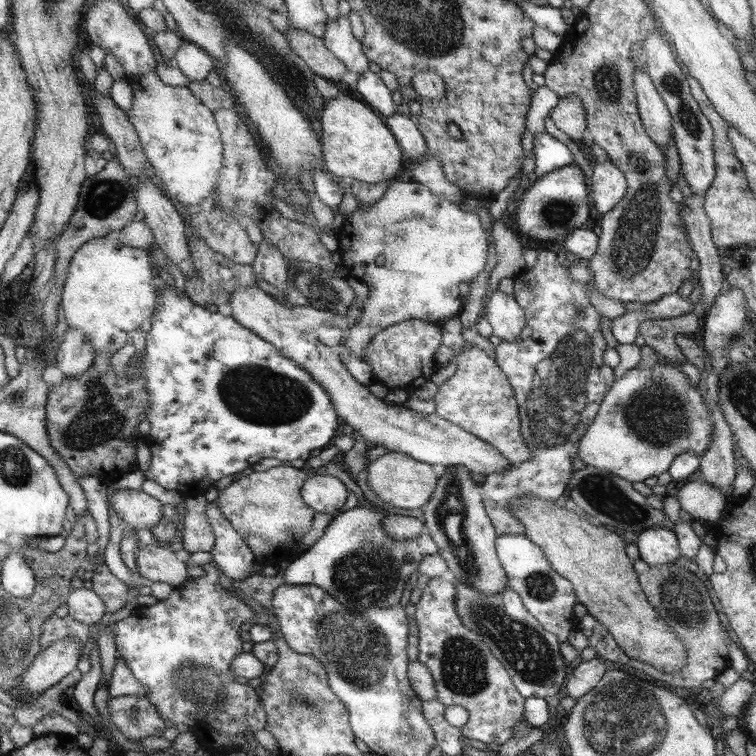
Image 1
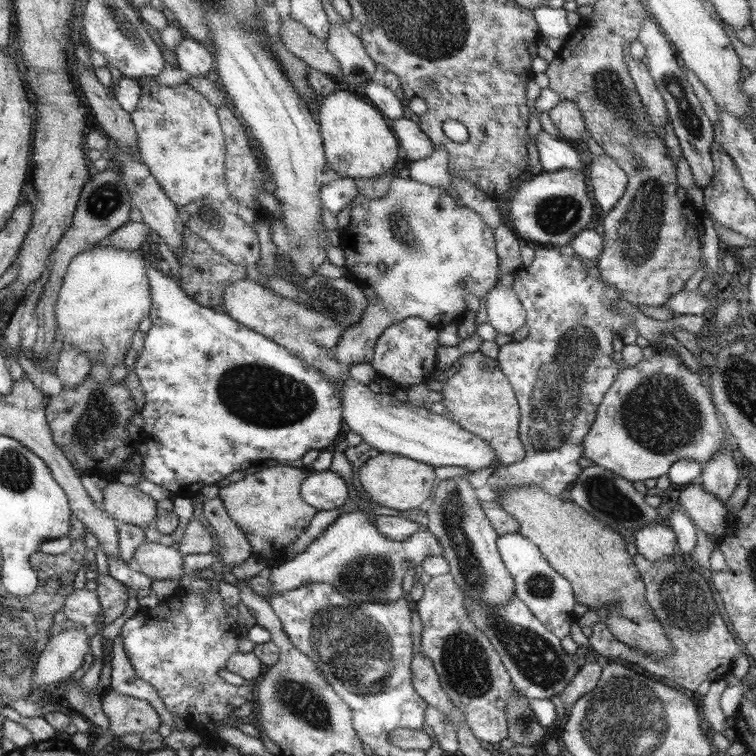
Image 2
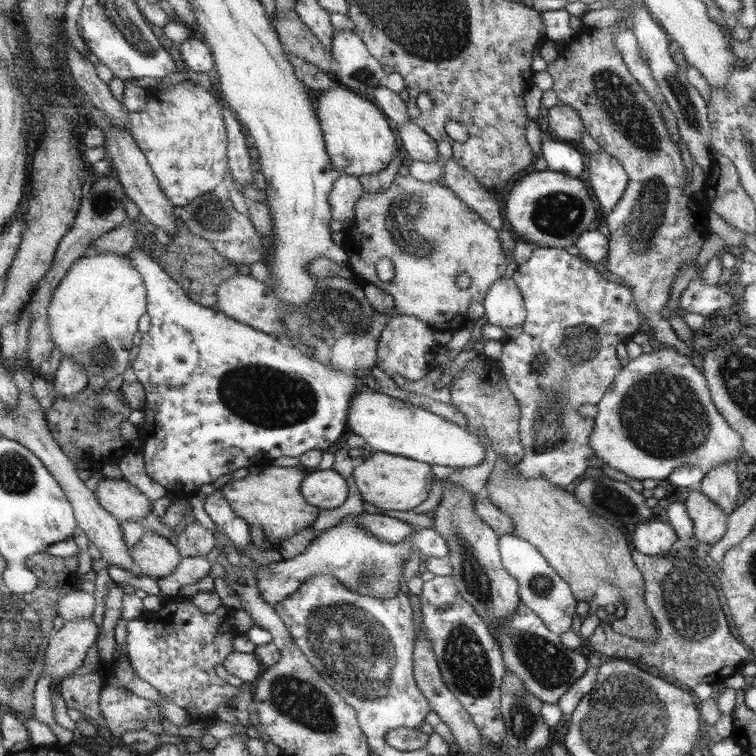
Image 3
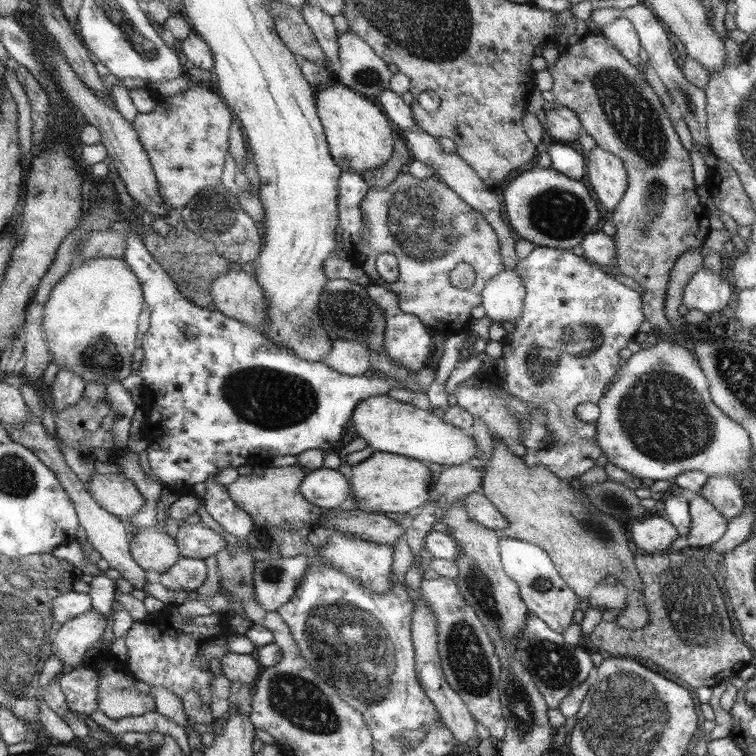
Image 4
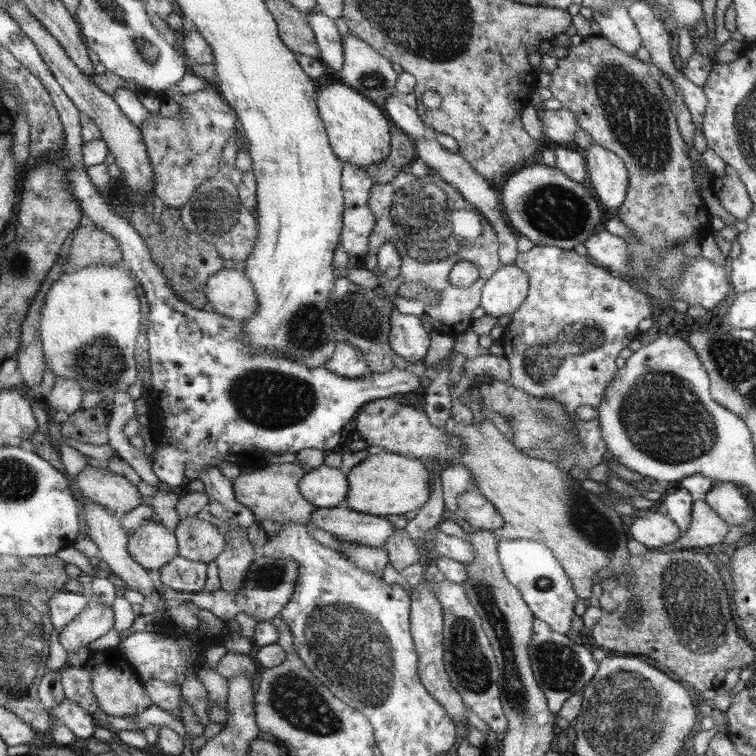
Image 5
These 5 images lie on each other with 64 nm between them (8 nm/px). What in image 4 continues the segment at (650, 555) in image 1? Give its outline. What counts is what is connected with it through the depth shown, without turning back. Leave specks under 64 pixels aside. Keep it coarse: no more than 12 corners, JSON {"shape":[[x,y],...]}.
{"shape":[[649,514],[631,524],[629,536],[645,554],[669,552],[679,532]]}

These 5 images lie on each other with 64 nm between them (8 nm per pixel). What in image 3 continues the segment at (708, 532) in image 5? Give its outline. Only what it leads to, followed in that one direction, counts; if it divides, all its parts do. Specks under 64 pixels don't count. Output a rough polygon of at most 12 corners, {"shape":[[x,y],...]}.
{"shape":[[701,492],[683,504],[693,520],[693,544],[711,546],[727,530],[727,514]]}

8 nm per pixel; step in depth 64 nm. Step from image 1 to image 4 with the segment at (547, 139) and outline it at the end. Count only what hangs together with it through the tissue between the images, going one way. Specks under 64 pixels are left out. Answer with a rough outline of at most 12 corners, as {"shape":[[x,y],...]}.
{"shape":[[547,142],[551,168],[583,180],[583,152],[573,144]]}

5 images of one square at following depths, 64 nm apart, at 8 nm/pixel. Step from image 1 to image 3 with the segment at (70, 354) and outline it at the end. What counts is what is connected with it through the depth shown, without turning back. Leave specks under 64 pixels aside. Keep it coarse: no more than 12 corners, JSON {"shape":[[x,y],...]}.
{"shape":[[61,360],[51,382],[55,398],[73,398],[87,388],[83,368]]}

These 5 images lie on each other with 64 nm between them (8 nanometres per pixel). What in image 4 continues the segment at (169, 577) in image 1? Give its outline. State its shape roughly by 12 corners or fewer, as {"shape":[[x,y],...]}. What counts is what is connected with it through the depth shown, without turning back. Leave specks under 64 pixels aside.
{"shape":[[161,524],[139,528],[129,552],[143,570],[167,572],[181,558]]}

